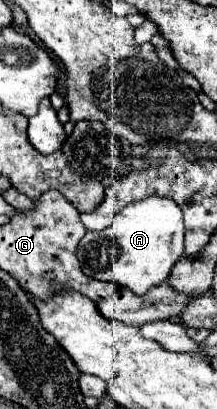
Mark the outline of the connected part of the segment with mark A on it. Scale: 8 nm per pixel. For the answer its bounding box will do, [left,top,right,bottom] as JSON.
[76,196,184,296]

